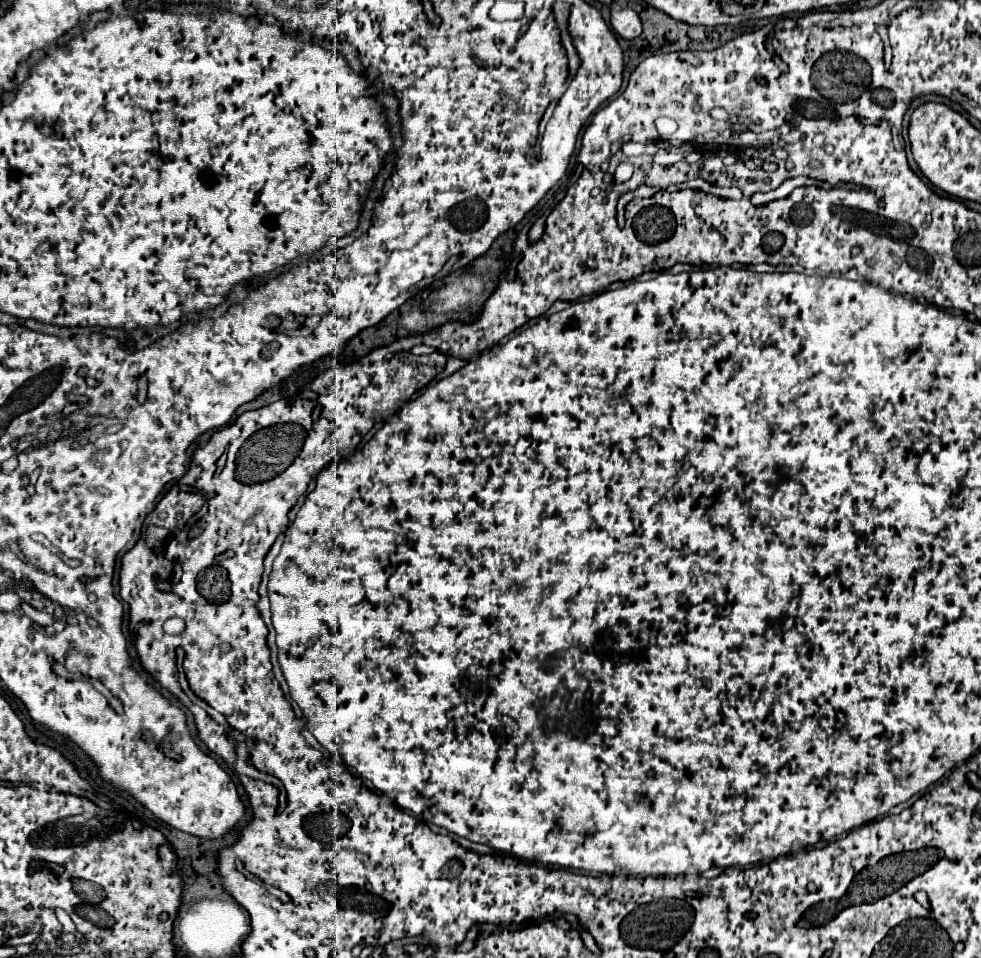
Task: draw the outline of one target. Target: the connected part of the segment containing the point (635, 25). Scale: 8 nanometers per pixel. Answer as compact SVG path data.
M612 9L610 23L624 39L634 39L642 33L642 21L634 9Z

